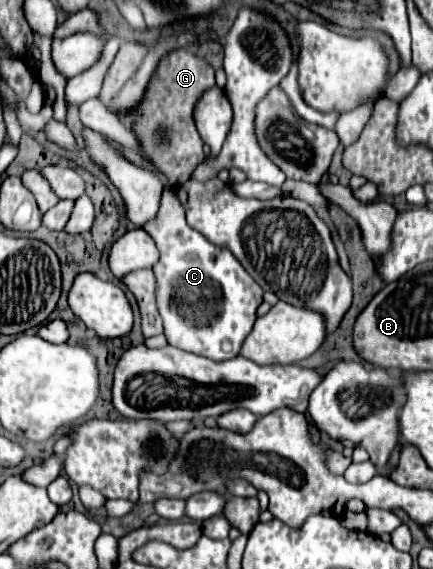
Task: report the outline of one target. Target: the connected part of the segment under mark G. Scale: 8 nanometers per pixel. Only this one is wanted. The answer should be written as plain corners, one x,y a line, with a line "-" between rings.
176,49
160,61
142,105
138,105
130,115
134,133
142,145
142,153
170,179
172,187
188,181
198,163
206,159
202,151
204,143
194,123
194,107
202,93
214,85
214,69
206,61
198,59
188,49

